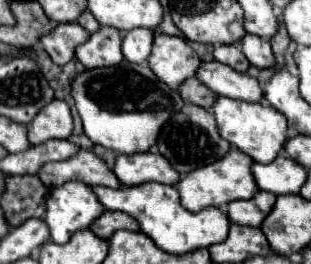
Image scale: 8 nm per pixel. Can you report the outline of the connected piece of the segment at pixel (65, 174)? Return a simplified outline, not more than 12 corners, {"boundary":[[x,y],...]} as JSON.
{"boundary":[[88,150],[70,160],[44,164],[48,188],[72,180],[122,188],[106,162]]}

